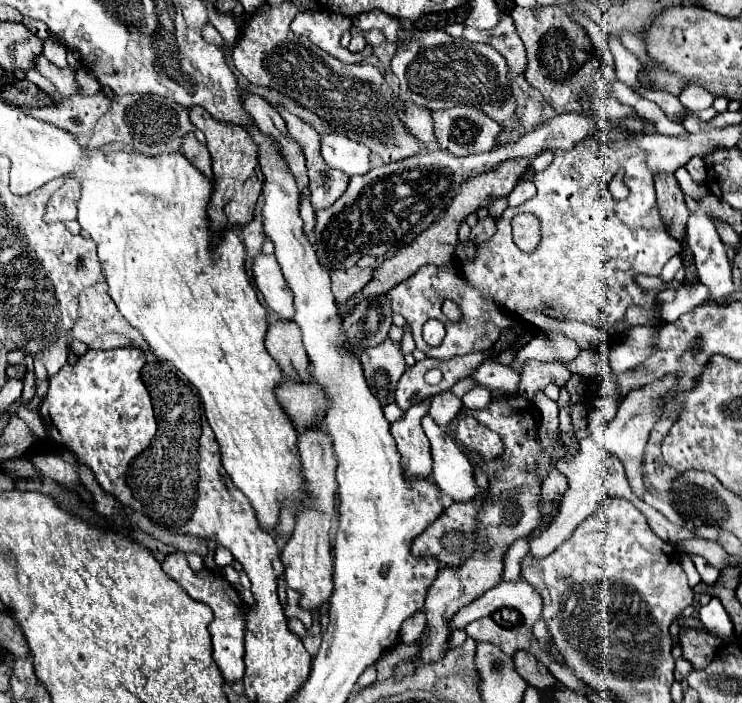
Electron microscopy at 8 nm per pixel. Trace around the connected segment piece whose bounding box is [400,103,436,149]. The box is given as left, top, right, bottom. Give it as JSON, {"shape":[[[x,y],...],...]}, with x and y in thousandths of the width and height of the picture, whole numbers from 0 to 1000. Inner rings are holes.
{"shape":[[[547,147],[547,155],[542,161],[544,161],[544,164],[539,164],[542,172],[566,198],[566,203],[574,212],[585,212],[588,195],[585,195],[585,172],[582,172],[580,158],[571,152],[563,152],[558,147]]]}

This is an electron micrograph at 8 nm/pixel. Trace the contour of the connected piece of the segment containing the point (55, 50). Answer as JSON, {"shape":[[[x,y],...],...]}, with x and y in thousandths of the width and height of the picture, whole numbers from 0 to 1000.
{"shape":[[[70,53],[59,58],[59,78],[78,95],[89,95],[89,67]]]}

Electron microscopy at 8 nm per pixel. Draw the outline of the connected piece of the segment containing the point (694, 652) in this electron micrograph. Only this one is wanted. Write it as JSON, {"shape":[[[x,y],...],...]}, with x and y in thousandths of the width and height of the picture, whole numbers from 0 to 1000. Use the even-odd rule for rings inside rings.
{"shape":[[[925,895],[916,903],[916,917],[919,917],[919,935],[927,937],[935,952],[949,952],[965,935],[973,912],[951,898]]]}

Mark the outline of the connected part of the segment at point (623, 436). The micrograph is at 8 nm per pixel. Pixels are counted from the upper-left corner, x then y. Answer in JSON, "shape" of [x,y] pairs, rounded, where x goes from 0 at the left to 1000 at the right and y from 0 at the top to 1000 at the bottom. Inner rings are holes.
{"shape":[[[898,533],[895,539],[889,542],[881,542],[860,556],[852,556],[846,559],[836,579],[833,579],[833,587],[830,593],[817,605],[817,619],[814,619],[814,636],[819,642],[825,642],[838,659],[841,659],[841,667],[846,673],[846,684],[849,684],[849,693],[852,698],[863,707],[868,701],[868,684],[865,684],[865,676],[863,676],[863,659],[865,659],[865,644],[868,644],[868,636],[871,636],[871,627],[873,627],[873,619],[881,607],[881,602],[892,593],[892,579],[887,573],[887,565],[903,553],[908,548],[911,536],[908,533]]]}

